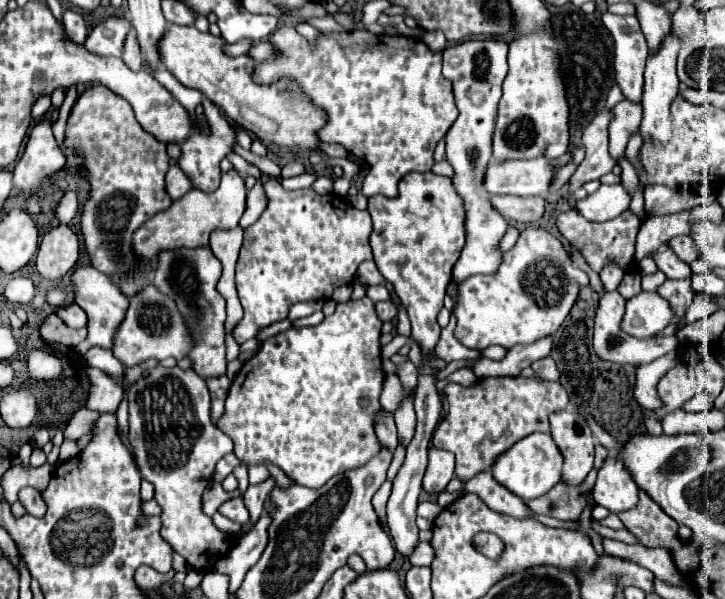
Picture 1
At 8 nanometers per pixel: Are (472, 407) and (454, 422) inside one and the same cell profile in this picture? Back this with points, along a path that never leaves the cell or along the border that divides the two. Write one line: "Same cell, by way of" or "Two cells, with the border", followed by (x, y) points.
Same cell, by way of (463, 416)

